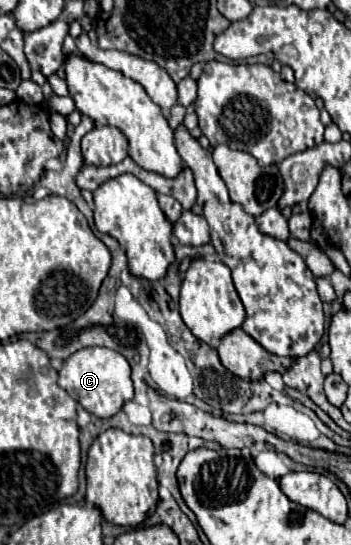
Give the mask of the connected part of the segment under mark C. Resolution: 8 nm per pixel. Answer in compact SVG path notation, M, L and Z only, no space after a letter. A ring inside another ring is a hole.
M87 347L73 353L59 371L59 385L89 413L99 419L109 419L117 415L127 401L133 399L133 381L129 361L107 347Z

